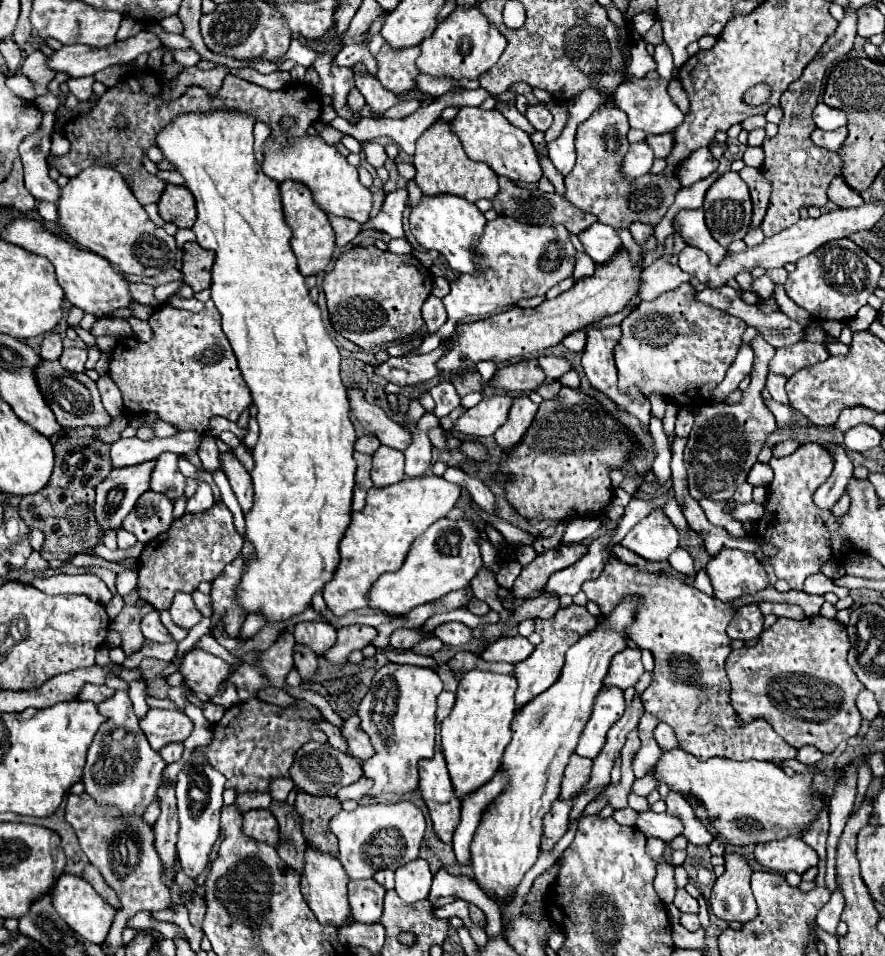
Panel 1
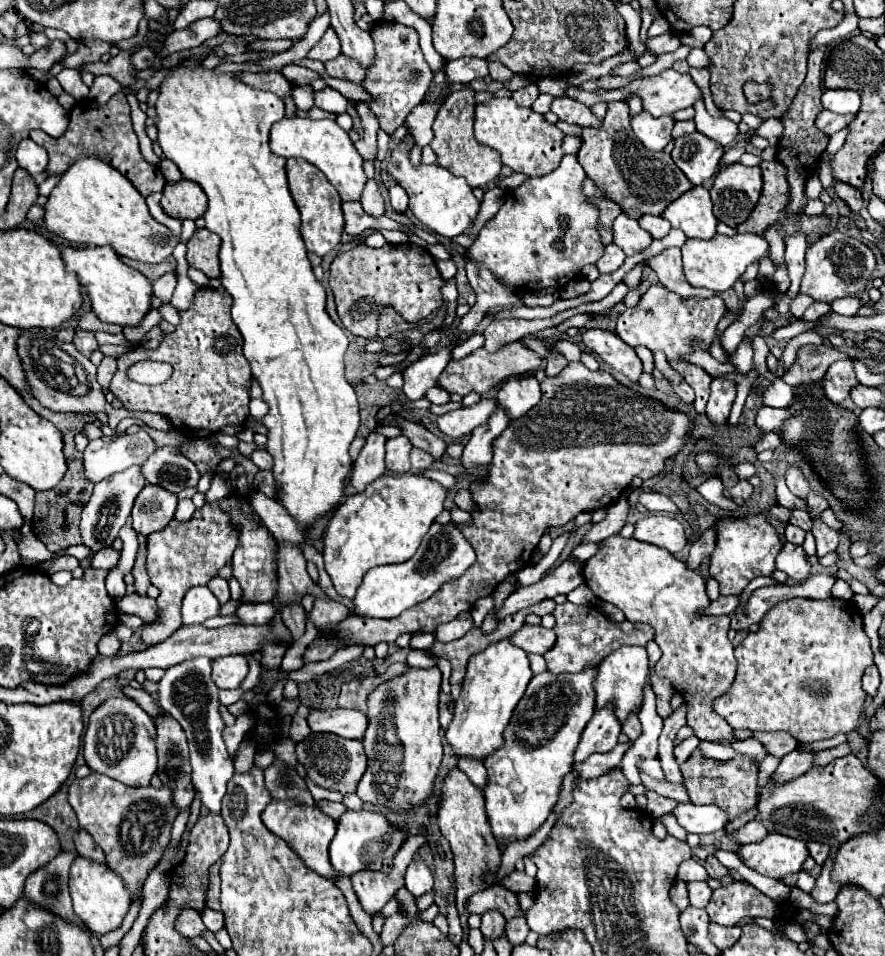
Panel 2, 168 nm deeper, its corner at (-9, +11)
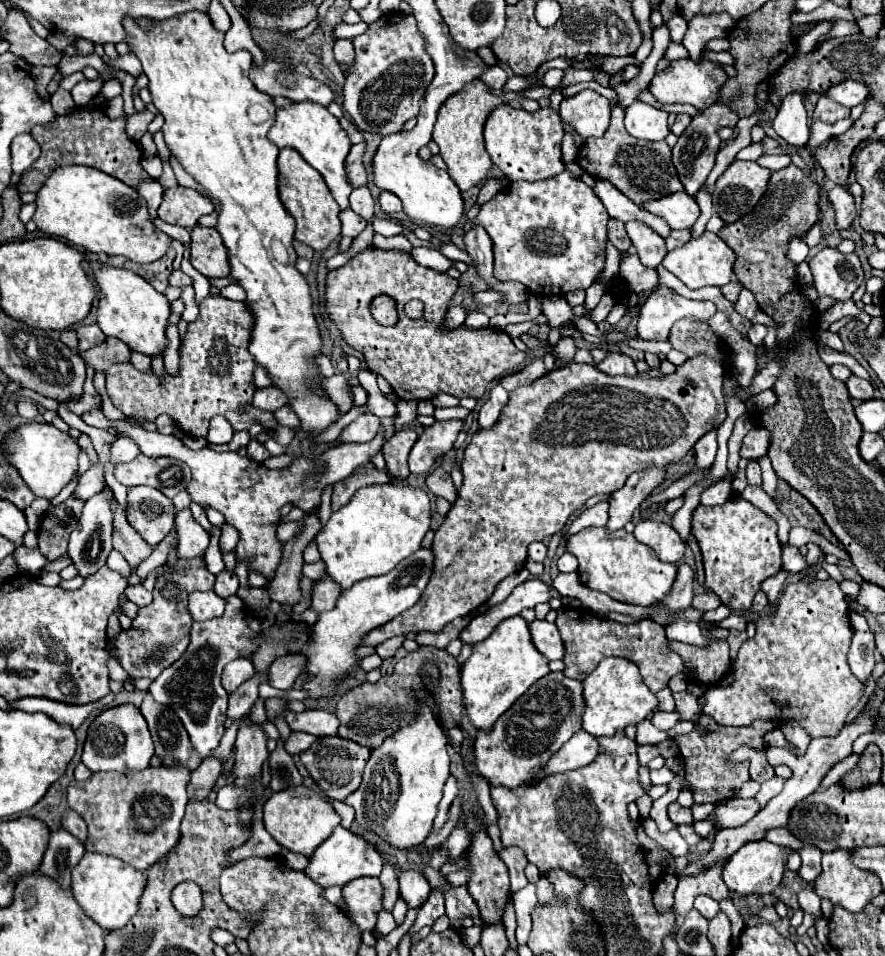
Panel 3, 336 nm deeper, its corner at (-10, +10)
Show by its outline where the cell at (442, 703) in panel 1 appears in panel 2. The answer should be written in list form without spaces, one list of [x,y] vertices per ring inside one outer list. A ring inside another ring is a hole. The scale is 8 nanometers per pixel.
[[[441,693],[441,703],[439,703],[439,721],[441,721],[441,727],[447,729],[451,725],[451,719],[453,719],[453,715],[447,711],[447,695]]]

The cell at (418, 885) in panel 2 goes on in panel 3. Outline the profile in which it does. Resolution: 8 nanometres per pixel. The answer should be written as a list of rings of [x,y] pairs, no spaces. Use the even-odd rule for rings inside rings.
[[[416,870],[402,872],[402,876],[400,876],[400,896],[408,902],[410,908],[424,904],[430,890],[432,888],[430,888],[428,880],[424,880],[422,872],[416,872]]]

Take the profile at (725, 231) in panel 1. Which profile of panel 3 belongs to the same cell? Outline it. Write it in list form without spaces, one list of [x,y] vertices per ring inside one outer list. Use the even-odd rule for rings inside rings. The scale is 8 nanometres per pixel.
[[[734,160],[714,186],[712,200],[718,216],[726,224],[746,216],[766,192],[770,174],[768,168],[762,168],[756,162]]]

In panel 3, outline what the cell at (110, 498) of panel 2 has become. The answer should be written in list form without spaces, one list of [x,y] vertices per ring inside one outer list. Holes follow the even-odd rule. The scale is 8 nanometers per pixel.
[[[110,488],[94,494],[82,510],[82,516],[76,524],[76,530],[70,534],[70,546],[68,546],[68,556],[72,558],[72,564],[78,568],[78,574],[82,578],[98,572],[106,564],[106,558],[112,550],[112,522],[114,522],[114,492]]]

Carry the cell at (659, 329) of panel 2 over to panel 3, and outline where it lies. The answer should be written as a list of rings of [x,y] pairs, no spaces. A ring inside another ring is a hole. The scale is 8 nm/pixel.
[[[672,288],[654,290],[648,300],[640,306],[638,314],[638,338],[642,340],[668,340],[672,324],[680,318],[694,316],[700,322],[708,322],[716,314],[712,302],[696,302],[682,298]]]

